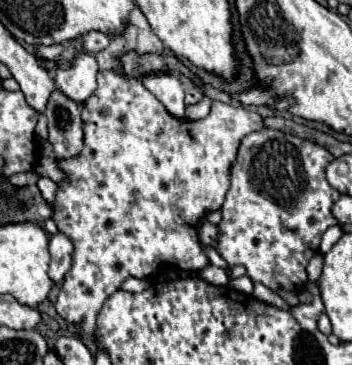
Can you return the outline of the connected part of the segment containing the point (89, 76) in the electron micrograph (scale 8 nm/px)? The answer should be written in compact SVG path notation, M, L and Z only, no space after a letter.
M80 54L72 60L72 66L56 70L54 82L56 88L62 90L72 102L84 104L96 90L96 74L98 74L96 58L90 54Z

